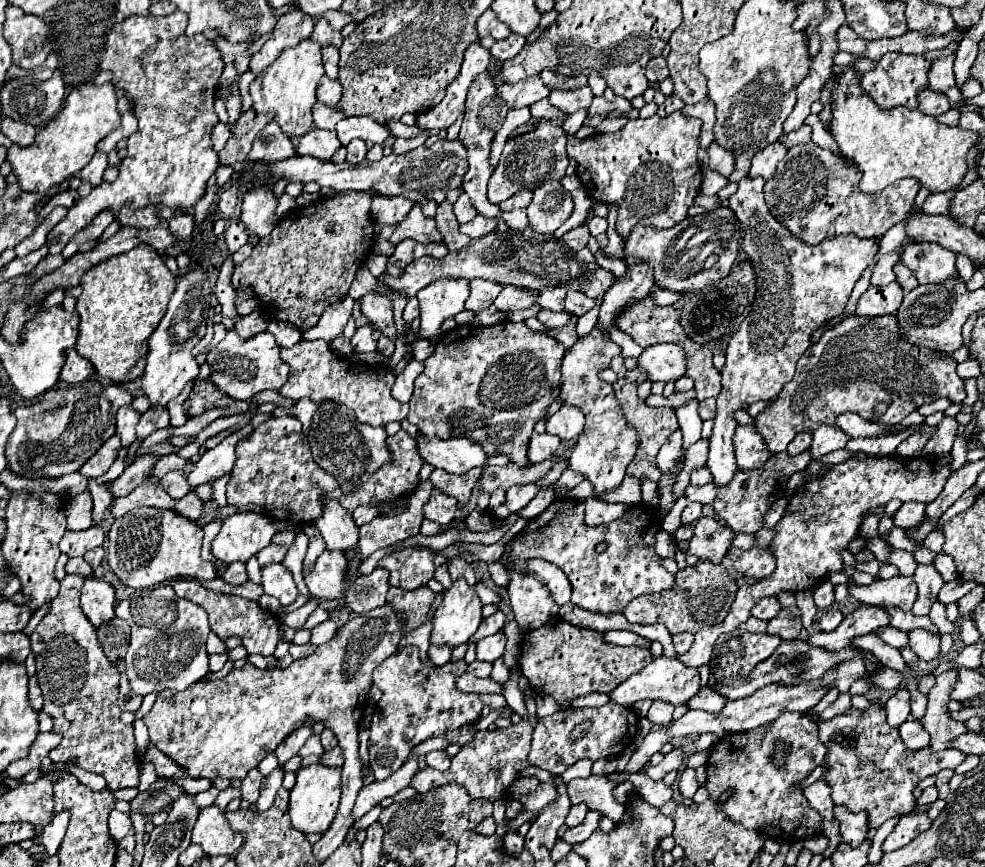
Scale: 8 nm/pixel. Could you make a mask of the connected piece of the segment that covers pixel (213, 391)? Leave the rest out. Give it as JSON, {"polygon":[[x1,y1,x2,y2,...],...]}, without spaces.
{"polygon":[[195,379,191,393,183,403,183,411,189,417,201,417,205,411,213,407,223,409,225,415,235,415,245,413,249,409,249,403,223,395,223,391,219,391,219,387,211,383,211,379]]}

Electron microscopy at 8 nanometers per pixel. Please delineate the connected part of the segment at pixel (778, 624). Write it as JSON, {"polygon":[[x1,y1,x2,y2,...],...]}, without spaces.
{"polygon":[[793,605,789,609,779,611,777,617,773,617,767,625,769,635,779,635,781,639,797,639,801,633,801,617,799,609]]}

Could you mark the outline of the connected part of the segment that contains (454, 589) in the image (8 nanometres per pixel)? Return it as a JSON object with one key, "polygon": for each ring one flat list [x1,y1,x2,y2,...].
{"polygon":[[459,579,445,591,441,605,433,615,431,645,457,647,471,639,481,623,481,601,465,579]]}

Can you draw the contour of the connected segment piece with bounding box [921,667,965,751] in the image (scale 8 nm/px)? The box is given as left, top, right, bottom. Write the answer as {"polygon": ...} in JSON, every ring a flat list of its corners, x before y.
{"polygon":[[955,667,947,669,937,677,935,685,927,695,929,705,921,725,927,729,927,733,931,733,933,751,947,749,949,741,965,731,965,723,951,719,951,711,947,709,947,703,951,701,951,687,955,687,955,679,957,679,957,669]]}

